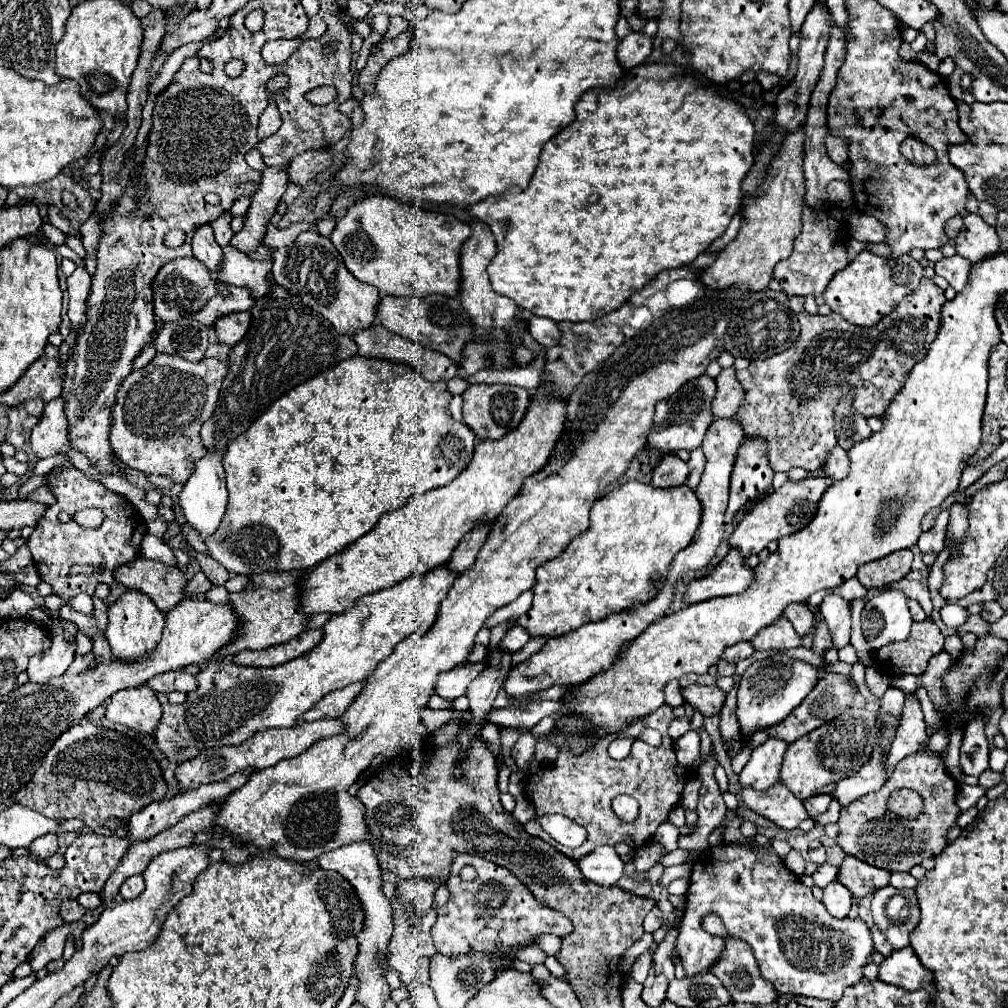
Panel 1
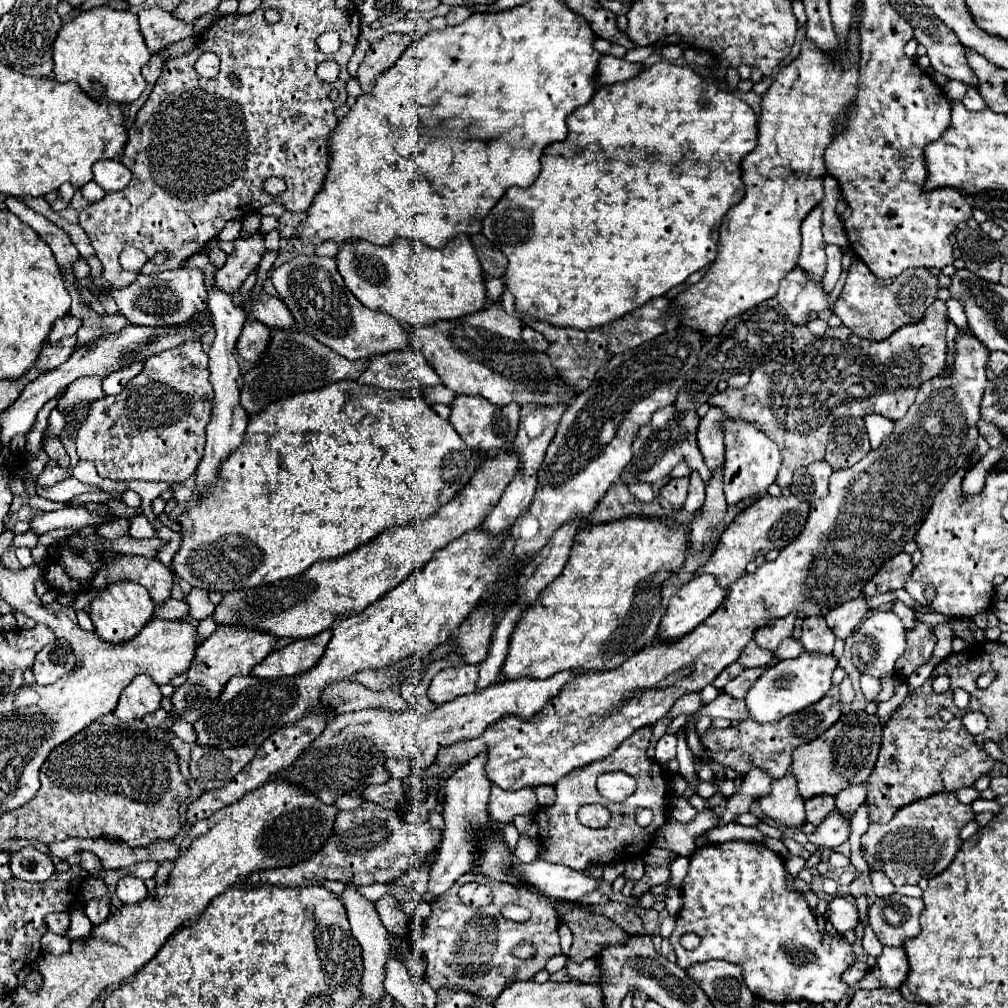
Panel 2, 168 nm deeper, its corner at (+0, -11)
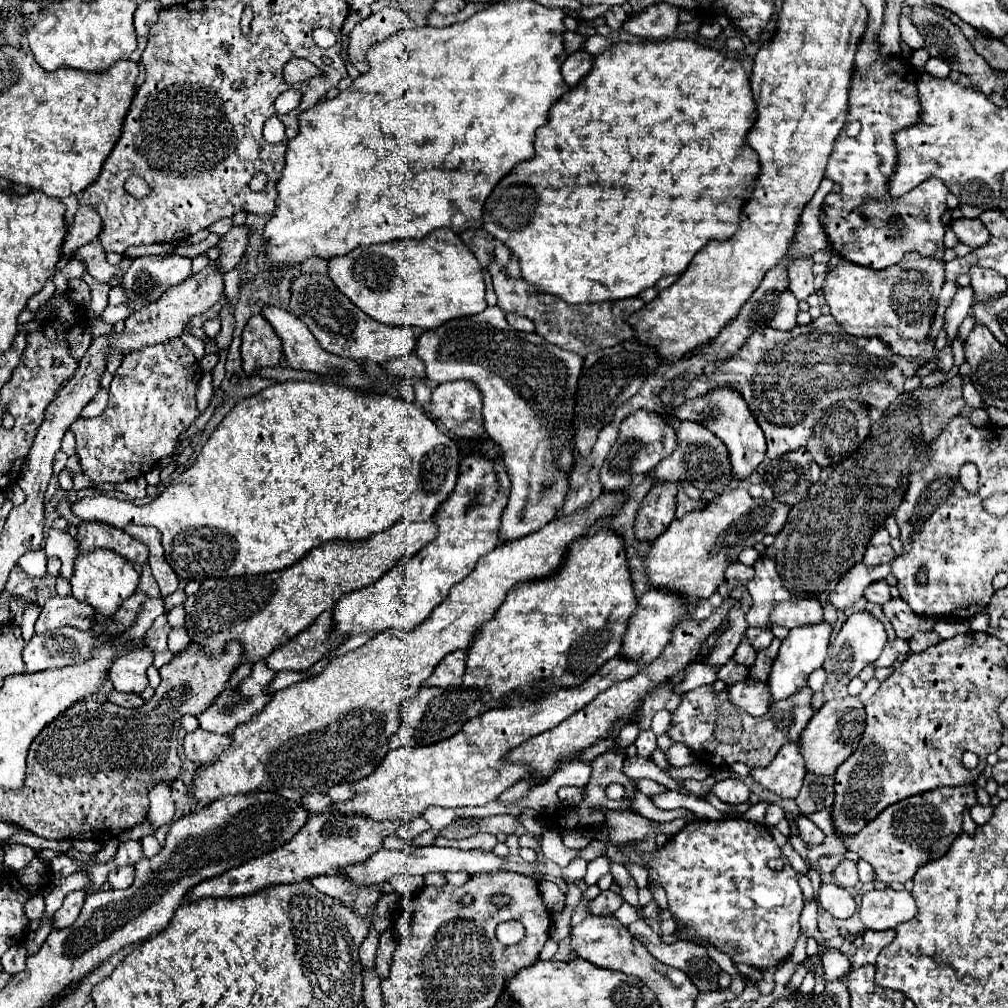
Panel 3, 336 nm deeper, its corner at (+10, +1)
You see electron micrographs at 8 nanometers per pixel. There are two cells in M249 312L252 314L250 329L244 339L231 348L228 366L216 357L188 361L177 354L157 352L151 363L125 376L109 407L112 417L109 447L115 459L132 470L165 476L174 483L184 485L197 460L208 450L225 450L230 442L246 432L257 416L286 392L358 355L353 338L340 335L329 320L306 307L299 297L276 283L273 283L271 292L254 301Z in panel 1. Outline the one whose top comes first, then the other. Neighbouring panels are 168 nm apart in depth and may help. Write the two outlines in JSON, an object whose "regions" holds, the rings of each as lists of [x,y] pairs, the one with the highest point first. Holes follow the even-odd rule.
{"regions":[[[[273,283],[272,291],[263,298],[254,301],[250,309],[252,318],[248,332],[240,343],[231,348],[228,361],[228,373],[222,382],[219,400],[213,415],[201,428],[201,440],[207,450],[225,450],[230,442],[236,440],[253,420],[286,392],[295,388],[321,372],[335,368],[337,364],[358,355],[358,347],[353,338],[340,333],[333,328],[329,320],[306,307],[299,297],[290,294],[288,290]]],[[[157,352],[151,363],[128,373],[121,381],[112,405],[109,407],[112,422],[109,425],[109,447],[115,459],[144,474],[165,476],[174,483],[185,484],[197,460],[205,456],[207,448],[201,440],[201,428],[216,409],[222,382],[228,367],[222,360],[204,357],[188,361],[177,354]]]]}

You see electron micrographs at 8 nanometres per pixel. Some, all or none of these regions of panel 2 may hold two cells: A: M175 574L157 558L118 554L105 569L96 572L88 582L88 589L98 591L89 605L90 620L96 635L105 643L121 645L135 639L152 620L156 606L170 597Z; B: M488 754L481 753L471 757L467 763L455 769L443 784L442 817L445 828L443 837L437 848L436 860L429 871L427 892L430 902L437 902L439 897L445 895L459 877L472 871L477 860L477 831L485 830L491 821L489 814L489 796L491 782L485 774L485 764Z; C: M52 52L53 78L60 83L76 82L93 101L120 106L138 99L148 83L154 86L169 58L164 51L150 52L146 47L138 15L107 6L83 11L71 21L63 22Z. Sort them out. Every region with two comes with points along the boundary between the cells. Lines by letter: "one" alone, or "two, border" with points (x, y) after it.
A: two, border (98, 592), (116, 581), (133, 581), (140, 584), (147, 591), (149, 597), (157, 604)
B: one
C: two, border (151, 52), (149, 59), (140, 68), (141, 74), (147, 83)

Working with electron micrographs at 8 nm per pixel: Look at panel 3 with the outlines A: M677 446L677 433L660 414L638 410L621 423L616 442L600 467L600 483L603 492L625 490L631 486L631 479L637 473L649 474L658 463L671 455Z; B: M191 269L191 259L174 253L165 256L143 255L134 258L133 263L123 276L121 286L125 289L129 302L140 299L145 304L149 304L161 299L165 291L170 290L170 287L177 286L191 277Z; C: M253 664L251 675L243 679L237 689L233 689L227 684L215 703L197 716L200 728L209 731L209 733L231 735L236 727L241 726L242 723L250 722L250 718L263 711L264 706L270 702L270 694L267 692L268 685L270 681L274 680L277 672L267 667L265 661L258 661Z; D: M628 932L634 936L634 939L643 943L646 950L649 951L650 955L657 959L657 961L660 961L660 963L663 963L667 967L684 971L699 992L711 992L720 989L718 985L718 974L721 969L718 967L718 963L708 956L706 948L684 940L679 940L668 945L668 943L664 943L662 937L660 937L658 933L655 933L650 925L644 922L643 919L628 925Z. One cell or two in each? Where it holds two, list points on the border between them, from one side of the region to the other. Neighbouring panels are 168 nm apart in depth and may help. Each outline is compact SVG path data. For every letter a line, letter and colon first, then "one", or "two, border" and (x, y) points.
A: one
B: one
C: one
D: one

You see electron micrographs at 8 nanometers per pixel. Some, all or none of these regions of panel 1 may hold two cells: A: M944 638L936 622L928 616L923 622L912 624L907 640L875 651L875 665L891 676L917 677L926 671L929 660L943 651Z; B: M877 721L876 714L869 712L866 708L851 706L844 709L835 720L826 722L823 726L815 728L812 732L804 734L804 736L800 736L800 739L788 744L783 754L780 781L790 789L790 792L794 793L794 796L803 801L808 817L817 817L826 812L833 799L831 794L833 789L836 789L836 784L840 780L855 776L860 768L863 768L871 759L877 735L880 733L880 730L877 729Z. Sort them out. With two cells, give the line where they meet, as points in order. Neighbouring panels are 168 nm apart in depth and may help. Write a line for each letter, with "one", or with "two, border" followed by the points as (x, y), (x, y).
A: one
B: two, border (830, 794), (820, 793), (812, 795), (803, 801)

